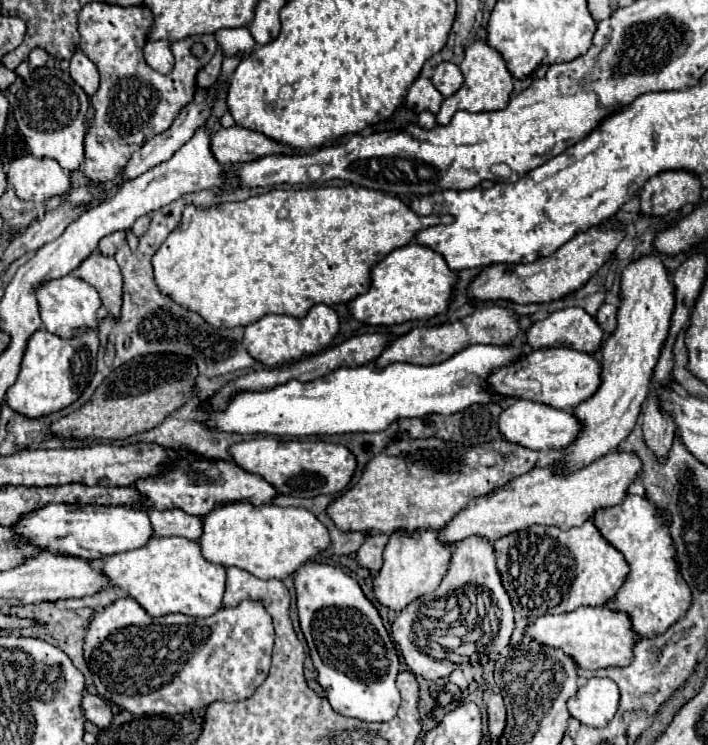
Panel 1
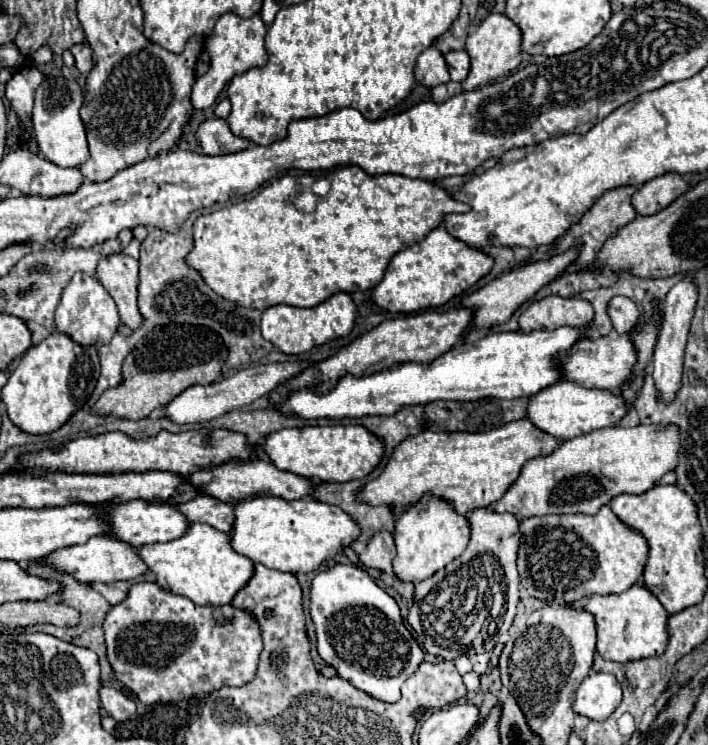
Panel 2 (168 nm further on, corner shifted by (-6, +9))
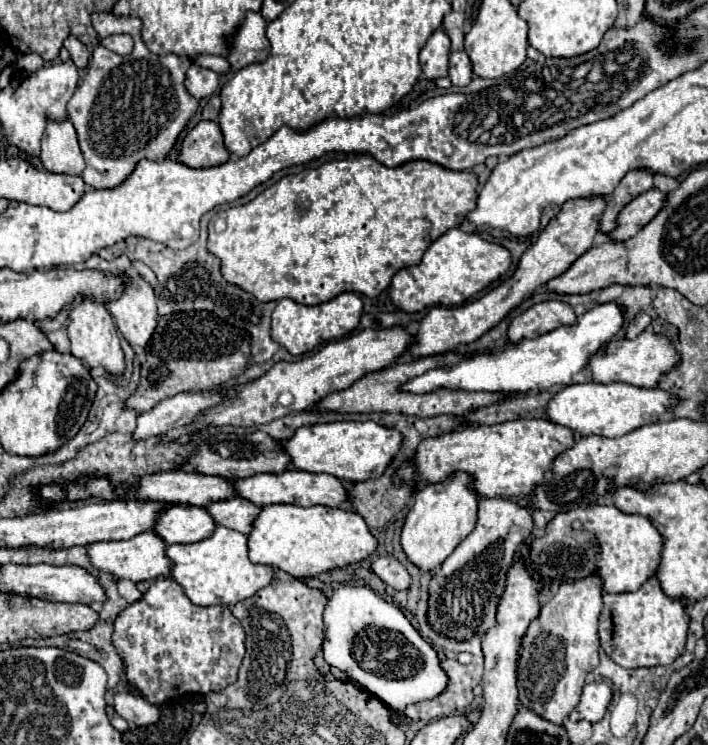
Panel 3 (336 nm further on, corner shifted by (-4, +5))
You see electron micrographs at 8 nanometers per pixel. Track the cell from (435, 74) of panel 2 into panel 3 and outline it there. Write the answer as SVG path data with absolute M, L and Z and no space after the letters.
M438 28L432 32L424 48L420 50L420 64L426 78L436 80L448 76L448 56L450 56L450 38Z

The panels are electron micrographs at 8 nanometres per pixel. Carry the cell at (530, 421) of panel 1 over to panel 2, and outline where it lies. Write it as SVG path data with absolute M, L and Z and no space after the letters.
M560 380L548 386L548 390L540 390L540 394L534 394L532 398L528 398L528 406L526 406L526 418L536 428L540 428L542 432L558 440L568 440L568 438L576 438L580 434L586 434L598 428L614 426L616 422L624 418L626 412L628 408L624 406L618 390L612 390L612 392L596 390L596 388L588 390L568 380Z

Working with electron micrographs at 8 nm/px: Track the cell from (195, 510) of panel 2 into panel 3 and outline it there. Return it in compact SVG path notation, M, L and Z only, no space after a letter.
M242 496L224 500L224 502L214 502L212 506L208 506L208 512L216 520L216 524L238 530L242 534L252 532L252 524L258 518L260 510L262 510L260 506L252 504L250 500L246 500Z

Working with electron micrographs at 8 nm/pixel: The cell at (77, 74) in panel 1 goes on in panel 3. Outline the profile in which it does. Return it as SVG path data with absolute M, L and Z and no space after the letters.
M68 36L64 40L64 48L70 52L70 58L74 60L74 64L78 68L86 68L88 66L88 58L90 58L90 50L74 36Z

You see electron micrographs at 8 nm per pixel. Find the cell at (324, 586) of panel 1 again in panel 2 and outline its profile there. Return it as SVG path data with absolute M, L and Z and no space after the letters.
M336 564L322 572L316 572L312 586L310 586L310 616L316 626L318 636L318 654L330 666L336 668L338 676L348 680L354 688L370 694L380 702L398 702L400 688L404 680L418 668L424 660L424 652L420 650L414 636L402 622L400 608L392 596L388 596L370 576L366 570L352 566L352 564Z

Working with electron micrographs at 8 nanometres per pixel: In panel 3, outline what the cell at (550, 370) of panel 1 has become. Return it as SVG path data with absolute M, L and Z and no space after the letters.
M650 330L642 332L636 340L628 340L628 338L612 340L606 346L606 352L594 354L594 358L590 358L590 362L588 362L596 382L602 382L602 384L630 382L630 384L642 386L642 388L656 386L660 376L664 376L666 372L670 372L678 364L680 364L680 354L672 346L672 340L664 334L656 334L656 332L650 332Z

